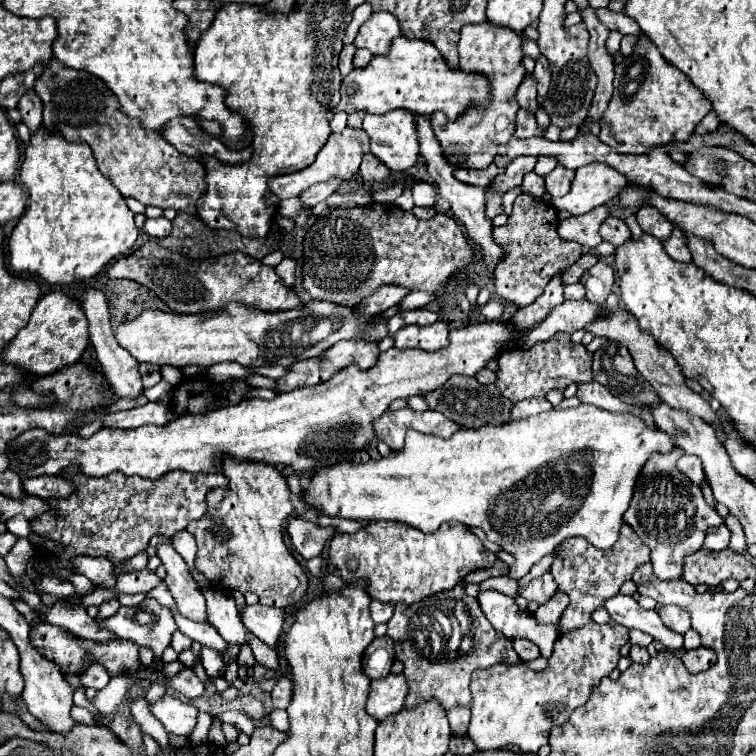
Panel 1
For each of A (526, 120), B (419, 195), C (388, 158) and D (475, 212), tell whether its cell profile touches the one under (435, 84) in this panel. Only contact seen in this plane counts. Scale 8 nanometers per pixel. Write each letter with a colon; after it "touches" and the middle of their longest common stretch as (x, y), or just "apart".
A: apart
B: apart
C: touches (391, 110)
D: touches (421, 115)

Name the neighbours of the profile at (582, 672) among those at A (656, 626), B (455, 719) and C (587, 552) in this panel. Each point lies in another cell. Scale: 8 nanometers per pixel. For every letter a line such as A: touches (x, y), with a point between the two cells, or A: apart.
A: touches (620, 623)
B: touches (469, 720)
C: touches (575, 628)

